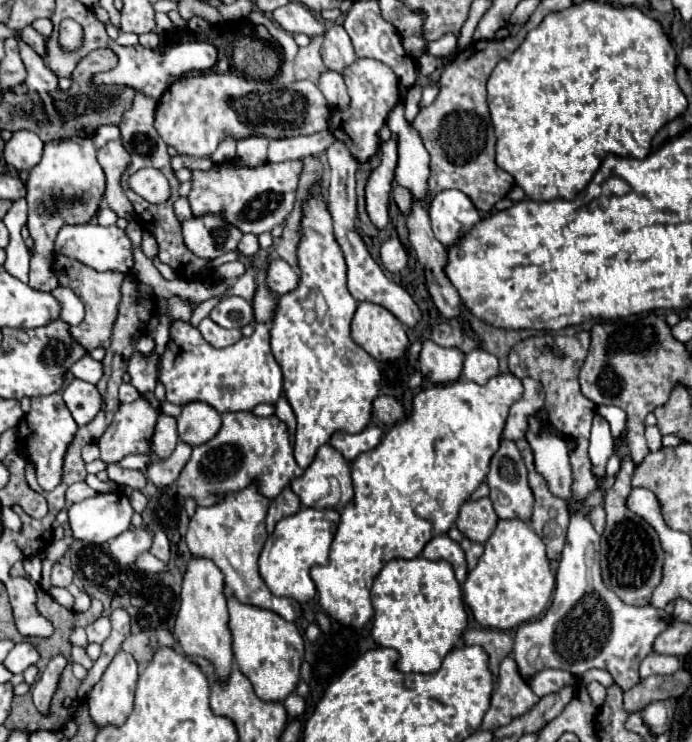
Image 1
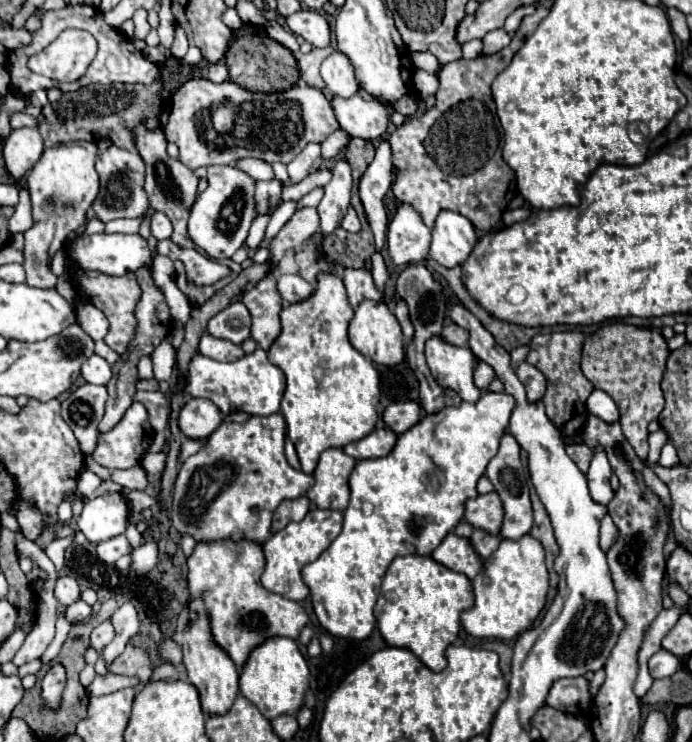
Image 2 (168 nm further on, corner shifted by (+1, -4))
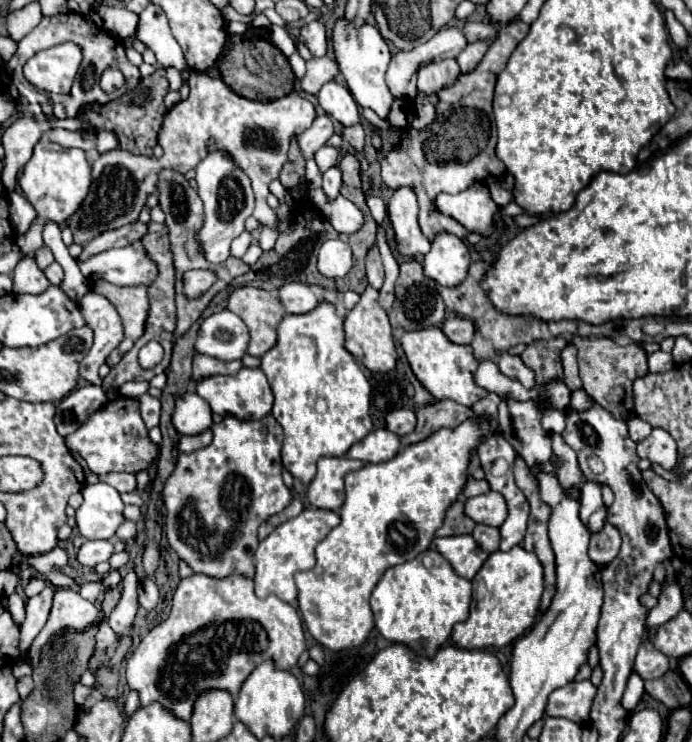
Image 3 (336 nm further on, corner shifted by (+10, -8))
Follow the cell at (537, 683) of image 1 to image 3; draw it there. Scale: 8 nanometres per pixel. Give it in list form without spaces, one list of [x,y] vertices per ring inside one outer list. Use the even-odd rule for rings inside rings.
[[[571,681],[549,695],[545,715],[565,717],[579,725],[585,725],[589,721],[589,709],[595,693],[597,689],[591,681]]]

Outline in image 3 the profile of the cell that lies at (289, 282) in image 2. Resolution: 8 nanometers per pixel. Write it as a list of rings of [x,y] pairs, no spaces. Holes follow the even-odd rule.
[[[285,283],[279,289],[279,301],[283,303],[287,313],[307,313],[317,307],[319,299],[301,283]]]

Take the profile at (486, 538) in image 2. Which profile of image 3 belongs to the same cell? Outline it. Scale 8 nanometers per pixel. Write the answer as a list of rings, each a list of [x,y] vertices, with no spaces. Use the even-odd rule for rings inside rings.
[[[475,525],[473,529],[473,539],[475,543],[485,551],[485,553],[493,553],[499,549],[499,529],[497,527],[489,527],[489,525]]]

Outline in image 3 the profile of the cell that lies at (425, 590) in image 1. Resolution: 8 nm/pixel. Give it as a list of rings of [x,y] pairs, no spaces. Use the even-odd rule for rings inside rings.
[[[433,549],[419,553],[413,561],[389,567],[371,593],[375,627],[393,643],[407,645],[413,653],[433,659],[437,649],[449,639],[455,623],[469,617],[471,581],[455,575],[451,565]]]

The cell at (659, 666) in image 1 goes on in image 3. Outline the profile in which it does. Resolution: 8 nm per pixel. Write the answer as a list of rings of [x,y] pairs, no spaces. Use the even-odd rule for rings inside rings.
[[[643,641],[639,647],[639,653],[635,657],[633,669],[643,677],[643,679],[657,679],[669,669],[669,659],[653,647],[651,641]]]

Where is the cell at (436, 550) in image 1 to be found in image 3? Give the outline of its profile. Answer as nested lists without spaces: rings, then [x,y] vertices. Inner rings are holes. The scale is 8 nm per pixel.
[[[471,535],[455,537],[435,537],[431,549],[441,553],[453,567],[453,571],[465,579],[473,579],[481,569],[487,553],[483,553]]]

